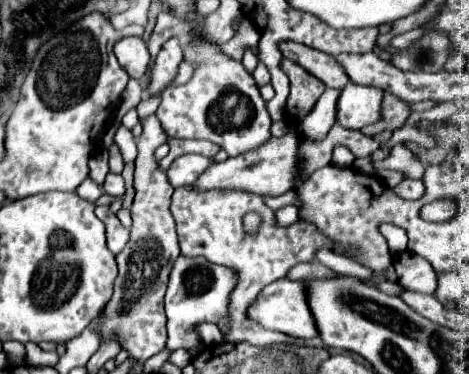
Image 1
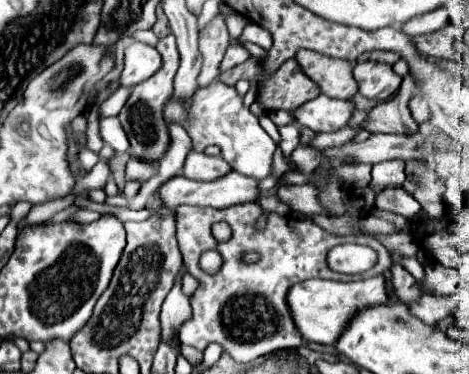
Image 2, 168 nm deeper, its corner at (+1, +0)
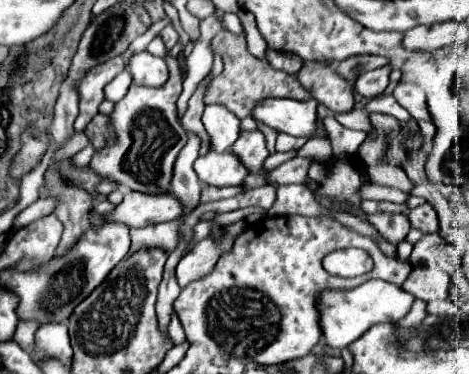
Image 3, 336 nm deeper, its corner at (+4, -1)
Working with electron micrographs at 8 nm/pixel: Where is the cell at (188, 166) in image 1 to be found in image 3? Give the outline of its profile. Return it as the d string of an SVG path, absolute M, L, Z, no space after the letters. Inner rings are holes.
M210 151L206 155L200 155L194 163L194 171L204 185L240 185L244 177L248 175L248 169L232 155L232 151L216 153Z

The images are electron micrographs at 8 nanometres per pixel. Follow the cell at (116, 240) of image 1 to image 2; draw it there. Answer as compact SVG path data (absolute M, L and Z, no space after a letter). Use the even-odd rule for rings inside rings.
M79 210L79 212L75 212L75 214L71 214L69 216L69 220L71 222L83 222L83 224L87 224L87 222L93 222L93 220L99 220L99 212L91 212L91 210Z

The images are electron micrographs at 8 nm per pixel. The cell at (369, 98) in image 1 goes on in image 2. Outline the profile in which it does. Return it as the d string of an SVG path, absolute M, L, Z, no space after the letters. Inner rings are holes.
M319 94L303 106L291 110L291 114L293 120L303 128L309 128L313 132L335 132L347 126L351 110L351 100L335 100L325 94Z

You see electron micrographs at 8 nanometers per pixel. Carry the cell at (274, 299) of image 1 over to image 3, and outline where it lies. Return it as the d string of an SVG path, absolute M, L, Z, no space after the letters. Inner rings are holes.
M370 279L354 289L324 289L318 297L318 313L320 313L320 331L322 341L330 347L344 349L348 343L358 339L368 327L376 323L398 323L408 311L414 301L414 295L406 293L402 287L382 281Z

